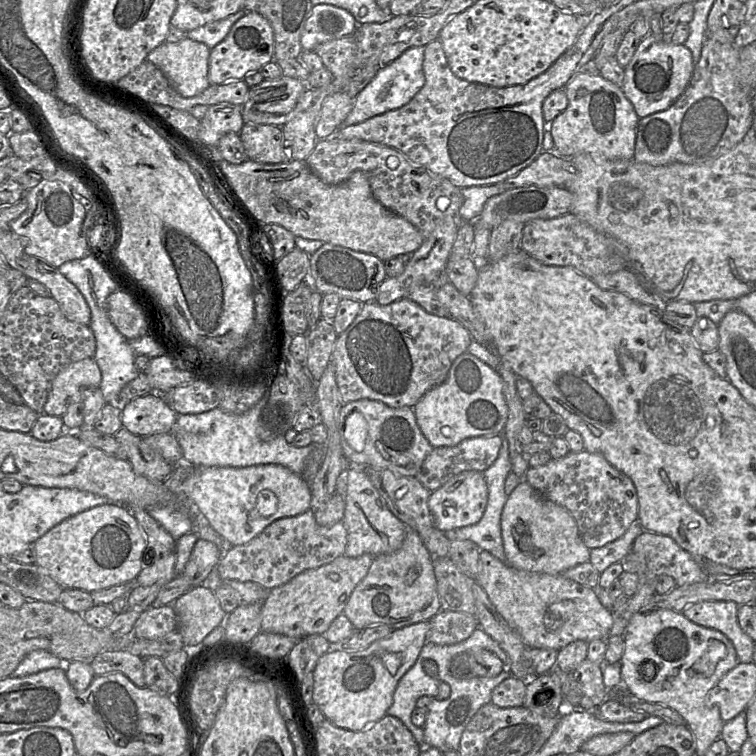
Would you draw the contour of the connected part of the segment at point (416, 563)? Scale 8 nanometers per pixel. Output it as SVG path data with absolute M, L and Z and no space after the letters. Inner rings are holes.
M407 528L401 547L391 553L376 555L366 576L352 591L343 610L355 629L372 624L386 624L392 630L431 620L441 611L433 556L419 534Z

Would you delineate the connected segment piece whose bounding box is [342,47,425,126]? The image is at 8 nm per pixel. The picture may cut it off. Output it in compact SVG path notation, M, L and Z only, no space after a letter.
M425 47L409 48L395 61L382 67L373 80L355 97L353 108L342 126L358 124L408 104L425 84L424 51Z

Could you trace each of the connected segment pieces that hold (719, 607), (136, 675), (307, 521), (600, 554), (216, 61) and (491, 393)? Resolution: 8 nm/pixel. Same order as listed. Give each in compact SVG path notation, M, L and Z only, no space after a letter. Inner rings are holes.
M703 601L690 605L682 613L698 625L723 633L733 643L739 663L750 663L755 642L741 629L738 608L733 601Z
M128 651L102 652L91 659L89 664L95 676L121 672L137 687L146 687L143 659Z
M308 509L300 515L273 521L248 543L229 547L227 551L222 553L217 570L222 580L254 582L271 590L287 583L297 574L307 569L318 568L344 555L346 545L347 532L342 521L332 526L320 526L316 522L315 513Z
M639 522L631 524L620 538L600 548L590 549L589 562L600 574L612 564L623 562L630 553L633 542L643 531Z
M247 12L230 29L228 35L210 51L208 80L210 84L242 80L274 60L274 33L269 21L256 12Z
M469 352L454 360L446 380L426 392L413 410L418 427L432 447L451 447L477 436L502 435L508 416L499 373Z

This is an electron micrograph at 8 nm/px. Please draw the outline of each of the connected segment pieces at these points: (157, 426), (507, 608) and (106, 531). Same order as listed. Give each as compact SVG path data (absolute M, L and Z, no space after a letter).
M157 392L136 397L121 405L122 425L138 436L174 431L178 414Z
M481 550L476 581L499 614L530 648L559 651L577 640L589 643L596 639L606 640L610 635L614 621L612 612L601 604L593 588L568 579L563 574L517 569L501 562L490 552Z
M115 504L96 506L69 517L50 529L33 543L35 564L47 572L63 589L80 589L91 593L121 584L135 583L142 569L151 565L146 555L145 537L127 507Z

